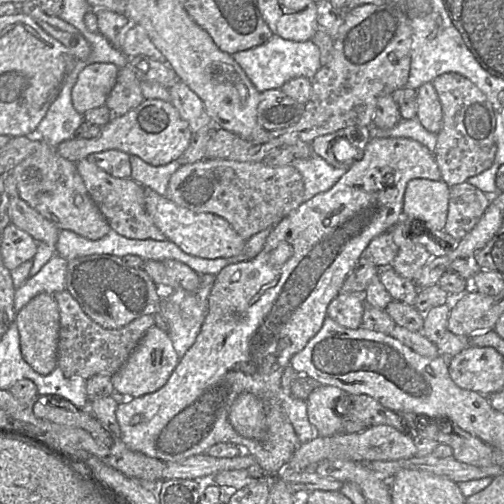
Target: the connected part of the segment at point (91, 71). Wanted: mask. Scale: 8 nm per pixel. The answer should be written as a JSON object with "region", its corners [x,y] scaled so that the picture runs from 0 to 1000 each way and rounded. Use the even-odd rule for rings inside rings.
{"region":[[[187,125],[157,147],[141,194],[149,218],[167,228],[177,218],[208,208],[238,137],[218,125]]]}

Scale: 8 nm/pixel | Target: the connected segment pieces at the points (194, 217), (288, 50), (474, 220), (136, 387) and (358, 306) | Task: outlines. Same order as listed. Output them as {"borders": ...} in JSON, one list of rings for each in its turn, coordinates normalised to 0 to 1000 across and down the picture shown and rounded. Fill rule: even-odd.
{"borders":[[[[288,373],[288,413],[290,419],[294,423],[294,427],[300,431],[300,435],[304,437],[308,448],[327,466],[329,476],[343,480],[345,484],[349,484],[365,502],[385,508],[385,510],[393,510],[393,512],[403,512],[403,514],[435,514],[435,512],[454,512],[460,508],[468,508],[472,504],[476,504],[482,496],[482,492],[486,490],[486,484],[490,478],[486,478],[484,474],[480,474],[464,456],[462,452],[456,448],[456,444],[444,437],[442,433],[417,425],[417,423],[387,423],[381,421],[369,413],[363,413],[347,403],[343,403],[341,399],[333,397],[329,391],[323,391],[315,385],[312,385],[310,381],[306,381],[304,377],[296,375],[296,373]]],[[[546,69],[522,89],[476,101],[460,113],[516,185],[556,177],[569,161],[589,153],[619,157],[637,133],[635,97],[619,79],[587,83]]],[[[929,361],[893,371],[887,437],[879,458],[905,476],[917,474],[948,442],[974,391]]],[[[313,649],[290,657],[240,730],[220,746],[226,776],[274,790],[323,768],[355,720],[355,708],[335,665]]],[[[675,581],[651,605],[649,629],[685,651],[710,653],[724,607],[718,583]]]]}

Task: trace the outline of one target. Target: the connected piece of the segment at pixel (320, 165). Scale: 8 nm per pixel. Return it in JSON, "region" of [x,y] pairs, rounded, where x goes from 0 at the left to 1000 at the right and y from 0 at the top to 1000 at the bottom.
{"region":[[[627,306],[605,315],[585,313],[575,327],[587,333],[601,351],[603,401],[655,377],[687,341],[685,335],[657,329]]]}

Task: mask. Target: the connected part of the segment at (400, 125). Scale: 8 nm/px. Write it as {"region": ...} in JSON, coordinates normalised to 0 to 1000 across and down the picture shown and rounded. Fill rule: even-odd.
{"region":[[[825,230],[812,238],[794,236],[774,256],[752,256],[738,244],[732,250],[734,274],[810,274],[835,284],[855,302],[863,300],[869,266],[845,258]]]}

